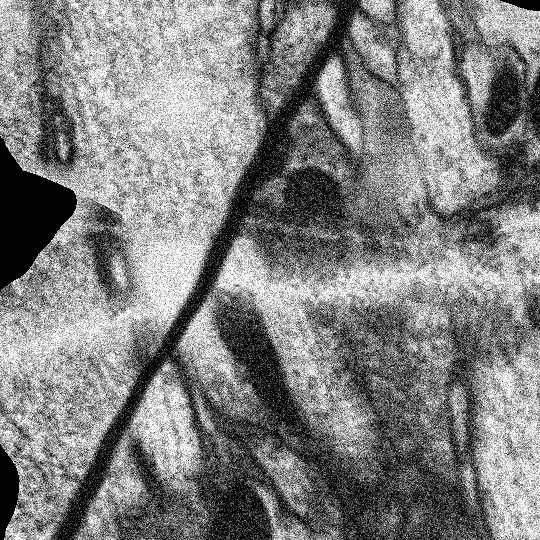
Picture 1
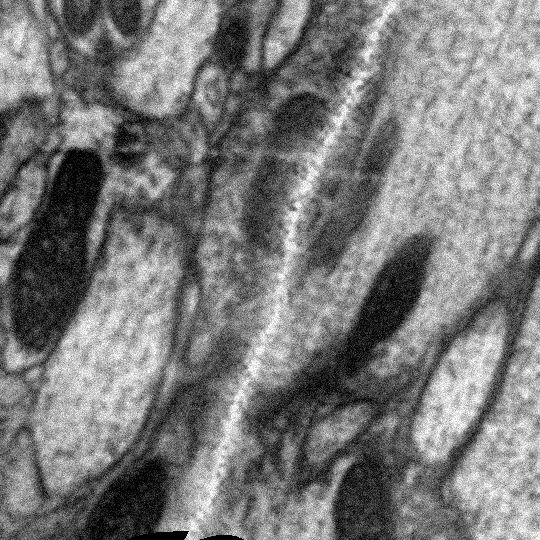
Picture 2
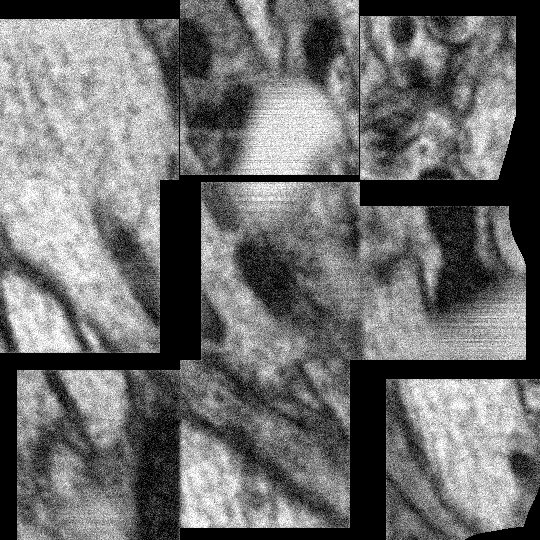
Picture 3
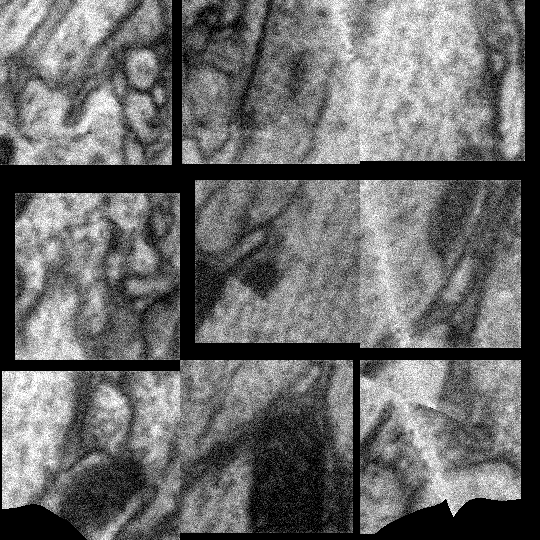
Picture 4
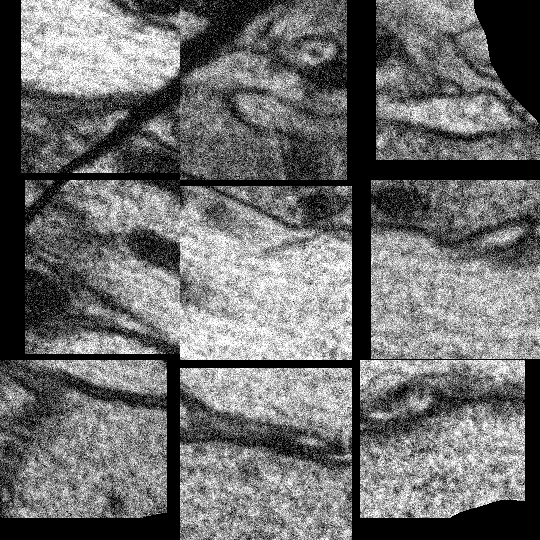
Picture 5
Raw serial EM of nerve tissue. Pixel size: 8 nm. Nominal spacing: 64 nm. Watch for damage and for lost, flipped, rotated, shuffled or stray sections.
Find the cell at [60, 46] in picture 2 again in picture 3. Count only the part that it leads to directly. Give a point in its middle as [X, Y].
[464, 87]

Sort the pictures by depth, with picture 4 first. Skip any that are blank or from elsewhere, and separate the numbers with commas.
4, 5, 3, 1, 2

